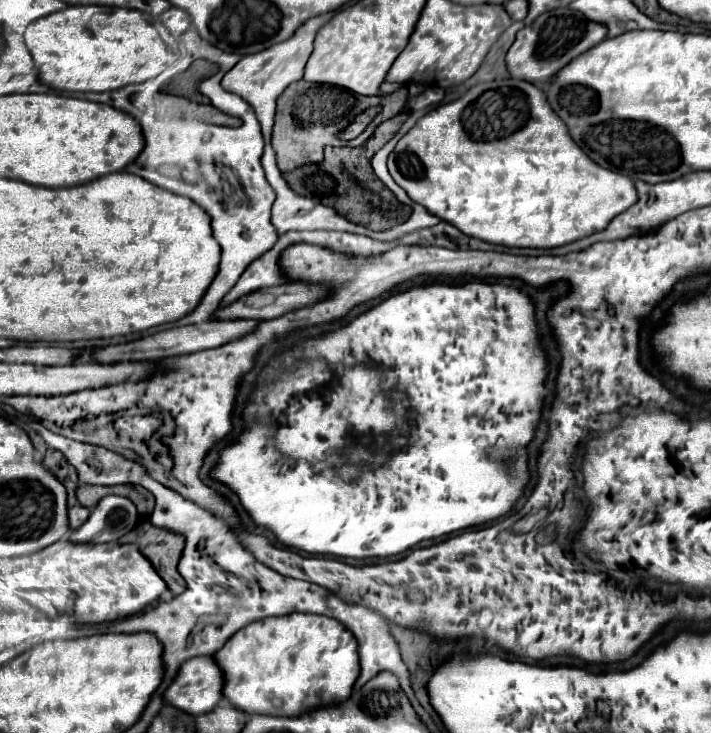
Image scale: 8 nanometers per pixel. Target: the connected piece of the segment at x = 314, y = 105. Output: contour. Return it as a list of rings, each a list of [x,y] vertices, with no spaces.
[[[308,81],[292,83],[282,97],[278,99],[278,111],[276,111],[276,123],[272,131],[272,147],[276,151],[276,161],[280,171],[292,171],[306,163],[320,163],[324,145],[342,145],[342,141],[336,139],[336,133],[342,131],[356,113],[362,113],[368,107],[381,105],[380,112],[373,121],[383,123],[394,117],[406,107],[408,101],[408,87],[402,86],[392,95],[382,97],[362,97],[348,89],[340,89],[334,85],[314,85]]]

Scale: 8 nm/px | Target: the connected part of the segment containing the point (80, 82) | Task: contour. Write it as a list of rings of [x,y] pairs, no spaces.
[[[74,5],[74,7],[66,7],[62,11],[56,11],[52,15],[46,15],[42,19],[36,19],[32,21],[26,31],[24,31],[24,43],[30,51],[30,55],[34,57],[34,63],[38,67],[38,77],[42,83],[54,87],[54,89],[60,89],[60,91],[112,91],[112,89],[120,89],[120,87],[126,87],[130,83],[144,83],[156,75],[160,75],[168,63],[168,55],[170,55],[170,49],[174,47],[174,39],[170,37],[168,29],[154,17],[142,13],[142,11],[136,11],[136,9],[116,9],[116,7],[98,7],[98,5]]]

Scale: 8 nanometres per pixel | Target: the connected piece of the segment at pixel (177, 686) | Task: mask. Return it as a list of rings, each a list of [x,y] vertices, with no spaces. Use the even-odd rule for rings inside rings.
[[[212,657],[188,659],[176,673],[176,679],[164,691],[162,699],[166,705],[180,707],[190,715],[202,715],[214,709],[222,699],[222,673]]]

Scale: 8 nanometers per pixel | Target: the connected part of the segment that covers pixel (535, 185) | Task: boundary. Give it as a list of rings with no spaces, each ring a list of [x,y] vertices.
[[[504,79],[504,81],[490,81],[490,83],[480,83],[472,89],[468,89],[460,99],[440,105],[436,109],[432,109],[430,113],[426,113],[394,147],[394,151],[388,157],[388,169],[390,175],[394,177],[394,181],[408,193],[408,197],[416,203],[420,203],[422,207],[426,207],[432,215],[440,217],[442,221],[446,219],[448,223],[452,223],[454,227],[458,227],[460,231],[464,231],[466,235],[472,235],[476,239],[488,241],[488,243],[498,243],[498,245],[506,245],[506,247],[534,247],[534,249],[552,249],[552,247],[560,247],[572,241],[578,241],[582,237],[588,237],[600,229],[604,229],[618,213],[626,211],[632,203],[636,203],[638,195],[634,189],[634,181],[628,179],[626,175],[608,171],[604,167],[600,167],[598,163],[594,163],[592,159],[588,159],[588,155],[584,155],[584,151],[580,151],[580,147],[576,147],[576,143],[570,139],[568,129],[564,127],[564,123],[560,123],[560,117],[550,109],[548,101],[546,101],[546,93],[538,87],[534,87],[528,81],[518,81],[518,79]]]

